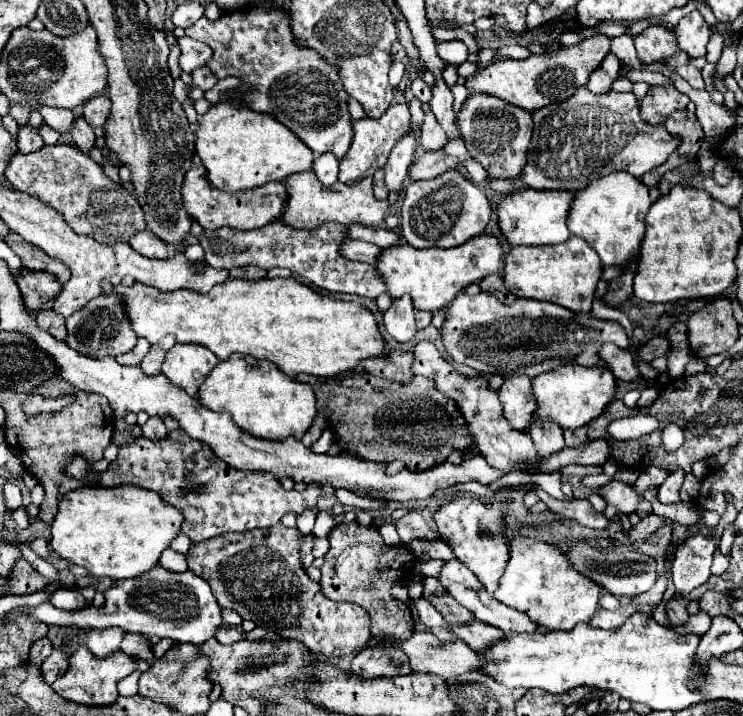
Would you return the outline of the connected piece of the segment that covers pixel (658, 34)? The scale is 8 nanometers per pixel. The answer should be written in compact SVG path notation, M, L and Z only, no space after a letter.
M649 26L635 36L635 48L641 62L669 60L677 52L677 38L663 26Z

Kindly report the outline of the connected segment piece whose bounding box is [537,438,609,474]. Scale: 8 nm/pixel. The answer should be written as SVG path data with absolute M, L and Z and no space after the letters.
M599 438L599 440L595 440L595 442L585 442L585 444L577 446L577 448L563 448L561 452L551 454L549 458L541 458L541 462L545 462L545 466L541 466L541 470L539 470L537 474L541 474L541 472L557 472L561 466L567 466L567 464L585 464L585 466L597 464L597 466L601 466L601 464L607 462L607 458L609 458L607 440L605 440L605 438Z

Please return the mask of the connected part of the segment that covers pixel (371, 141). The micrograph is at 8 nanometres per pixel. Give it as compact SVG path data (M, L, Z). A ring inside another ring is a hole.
M407 104L389 106L381 118L361 118L353 122L353 142L343 160L339 160L339 182L355 184L361 178L373 176L387 162L391 148L409 134L409 108Z

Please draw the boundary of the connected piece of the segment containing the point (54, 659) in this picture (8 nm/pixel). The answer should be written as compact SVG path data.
M55 648L51 652L49 658L45 658L45 662L41 664L41 672L43 672L43 680L47 684L53 684L61 674L65 674L65 670L69 668L69 656L65 652L65 648Z

